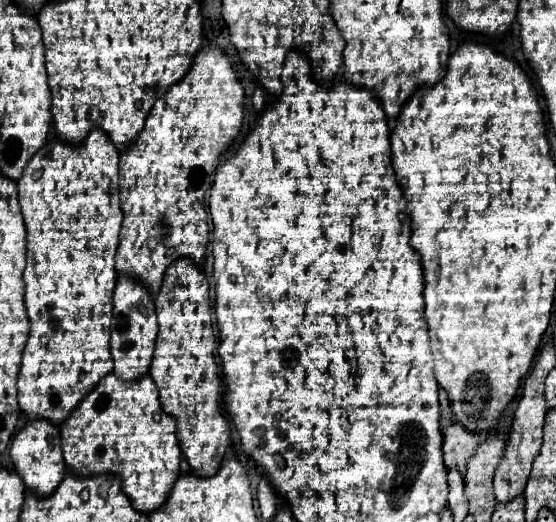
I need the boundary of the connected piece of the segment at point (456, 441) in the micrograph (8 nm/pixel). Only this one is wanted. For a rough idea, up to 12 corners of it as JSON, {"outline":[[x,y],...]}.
{"outline":[[457,421],[447,427],[443,455],[447,467],[465,475],[479,433]]}

